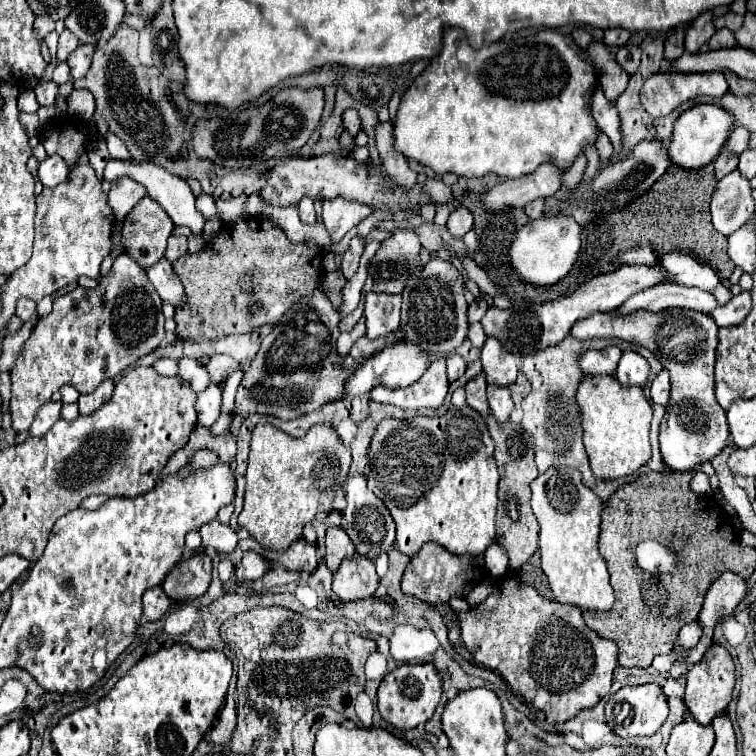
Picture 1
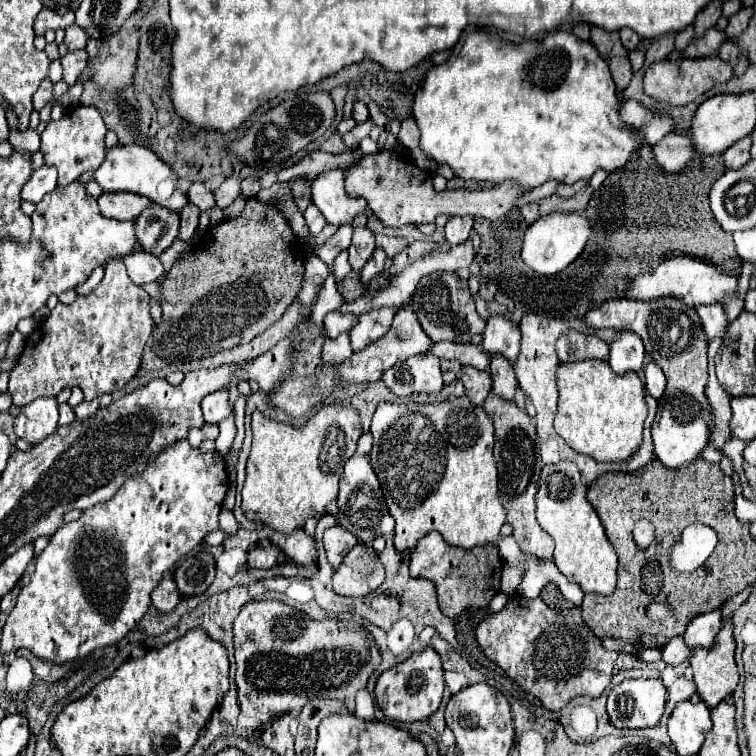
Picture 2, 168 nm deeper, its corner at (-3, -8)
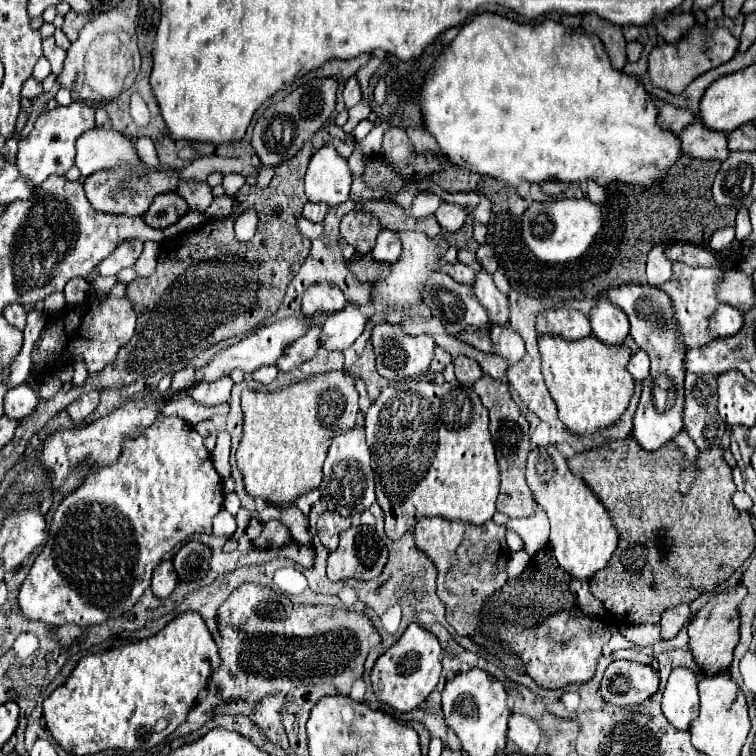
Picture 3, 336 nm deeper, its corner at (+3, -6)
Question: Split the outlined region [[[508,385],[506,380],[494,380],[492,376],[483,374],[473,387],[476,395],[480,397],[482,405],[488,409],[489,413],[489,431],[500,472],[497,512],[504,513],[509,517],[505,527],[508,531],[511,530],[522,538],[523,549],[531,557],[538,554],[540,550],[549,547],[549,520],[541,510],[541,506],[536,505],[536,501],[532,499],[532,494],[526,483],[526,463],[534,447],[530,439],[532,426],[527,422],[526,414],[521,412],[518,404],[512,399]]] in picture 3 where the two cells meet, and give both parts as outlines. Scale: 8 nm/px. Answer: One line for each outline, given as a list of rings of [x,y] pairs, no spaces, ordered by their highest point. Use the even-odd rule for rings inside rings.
[[[483,374],[473,387],[489,413],[489,431],[500,472],[497,512],[506,514],[509,519],[527,519],[533,517],[537,509],[536,501],[532,499],[525,479],[526,463],[534,447],[530,439],[532,426],[527,422],[526,414],[521,412],[518,404],[512,399],[508,385],[506,380],[494,380],[492,376]]]
[[[537,505],[536,513],[527,519],[509,519],[505,524],[507,530],[515,532],[524,543],[523,549],[529,556],[538,554],[549,547],[549,520],[541,506]]]

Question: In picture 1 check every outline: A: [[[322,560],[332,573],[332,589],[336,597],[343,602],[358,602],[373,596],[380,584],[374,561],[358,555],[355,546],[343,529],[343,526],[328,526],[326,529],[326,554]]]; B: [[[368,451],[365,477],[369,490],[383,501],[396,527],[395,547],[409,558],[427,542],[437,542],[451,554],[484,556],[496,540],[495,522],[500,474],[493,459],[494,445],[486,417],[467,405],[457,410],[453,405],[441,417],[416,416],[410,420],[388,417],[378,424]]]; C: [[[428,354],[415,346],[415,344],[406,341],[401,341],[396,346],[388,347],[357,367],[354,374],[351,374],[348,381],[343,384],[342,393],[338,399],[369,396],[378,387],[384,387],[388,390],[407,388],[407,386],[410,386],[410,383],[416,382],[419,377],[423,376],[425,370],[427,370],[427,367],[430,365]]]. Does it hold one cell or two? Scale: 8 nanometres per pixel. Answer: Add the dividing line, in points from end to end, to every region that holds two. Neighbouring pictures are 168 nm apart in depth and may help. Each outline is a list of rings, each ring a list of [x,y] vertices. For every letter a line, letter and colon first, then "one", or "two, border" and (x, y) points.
A: two, border (356, 553), (347, 558), (332, 573)
B: one
C: one

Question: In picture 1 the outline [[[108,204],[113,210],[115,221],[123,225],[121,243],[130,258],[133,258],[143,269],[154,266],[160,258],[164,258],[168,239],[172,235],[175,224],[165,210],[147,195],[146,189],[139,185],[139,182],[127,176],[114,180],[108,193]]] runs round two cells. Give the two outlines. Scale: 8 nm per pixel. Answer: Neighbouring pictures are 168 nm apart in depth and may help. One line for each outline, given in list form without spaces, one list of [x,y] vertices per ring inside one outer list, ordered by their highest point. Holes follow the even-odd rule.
[[[121,176],[114,180],[108,193],[108,204],[113,210],[115,221],[124,221],[127,214],[130,214],[146,195],[146,189],[133,178]]]
[[[141,198],[121,223],[122,247],[141,268],[154,266],[164,258],[175,224],[153,198]]]

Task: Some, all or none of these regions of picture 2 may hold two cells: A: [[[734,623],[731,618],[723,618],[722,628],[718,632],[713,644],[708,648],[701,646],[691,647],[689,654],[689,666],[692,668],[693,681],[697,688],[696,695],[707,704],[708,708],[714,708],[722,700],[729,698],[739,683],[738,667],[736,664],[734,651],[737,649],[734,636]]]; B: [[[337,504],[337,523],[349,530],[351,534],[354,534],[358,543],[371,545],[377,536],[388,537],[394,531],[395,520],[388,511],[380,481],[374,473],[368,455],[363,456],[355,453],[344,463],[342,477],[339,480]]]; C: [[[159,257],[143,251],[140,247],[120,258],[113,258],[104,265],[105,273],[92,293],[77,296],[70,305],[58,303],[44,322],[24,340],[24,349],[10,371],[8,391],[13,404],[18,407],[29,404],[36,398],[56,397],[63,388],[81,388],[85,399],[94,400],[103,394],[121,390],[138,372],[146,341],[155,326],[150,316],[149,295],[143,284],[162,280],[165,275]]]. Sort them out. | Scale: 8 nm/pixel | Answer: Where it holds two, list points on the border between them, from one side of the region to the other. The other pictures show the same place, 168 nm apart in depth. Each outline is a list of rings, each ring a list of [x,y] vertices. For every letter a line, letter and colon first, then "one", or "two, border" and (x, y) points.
A: one
B: one
C: two, border (122, 259), (129, 278), (135, 284), (141, 285)

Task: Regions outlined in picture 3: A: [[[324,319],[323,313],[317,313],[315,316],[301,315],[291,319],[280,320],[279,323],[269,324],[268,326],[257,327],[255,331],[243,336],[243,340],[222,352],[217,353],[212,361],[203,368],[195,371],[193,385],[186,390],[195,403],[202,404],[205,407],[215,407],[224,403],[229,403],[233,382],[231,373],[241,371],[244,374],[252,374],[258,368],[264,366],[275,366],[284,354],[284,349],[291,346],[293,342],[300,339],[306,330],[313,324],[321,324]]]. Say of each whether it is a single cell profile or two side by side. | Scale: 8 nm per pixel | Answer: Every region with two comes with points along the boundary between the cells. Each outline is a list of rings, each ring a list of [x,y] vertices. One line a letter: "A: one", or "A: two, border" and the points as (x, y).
A: two, border (230, 375), (228, 374), (210, 382), (202, 382), (192, 386)

